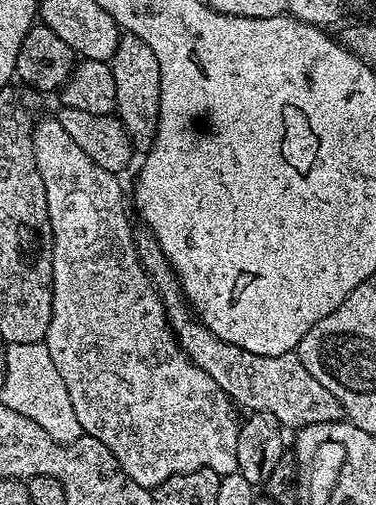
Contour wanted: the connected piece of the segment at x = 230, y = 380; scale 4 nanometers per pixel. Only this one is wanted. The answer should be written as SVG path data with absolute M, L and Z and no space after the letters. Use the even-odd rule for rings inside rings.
M163 260L160 263L159 270L150 271L151 280L163 300L167 320L171 323L171 331L175 333L179 347L191 357L197 368L201 368L201 372L209 372L209 376L213 376L217 388L226 392L236 407L244 406L247 412L273 412L273 416L277 416L285 428L337 422L344 417L343 406L337 396L333 396L333 392L329 392L321 380L313 380L313 376L309 376L298 353L257 356L212 334L207 326L197 320L187 299L183 297L170 262Z

